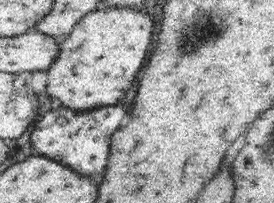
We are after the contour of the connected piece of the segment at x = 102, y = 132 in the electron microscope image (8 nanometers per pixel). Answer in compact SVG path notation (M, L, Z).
M122 105L94 108L90 111L53 108L37 121L29 141L32 141L38 153L72 167L80 175L98 175L106 169L106 161L110 155L108 141L114 135L114 129L120 129L120 121L124 119L124 115L126 109Z

